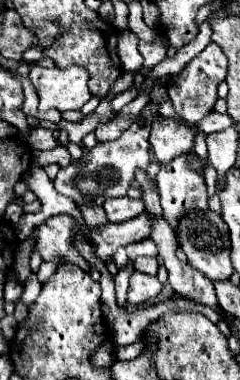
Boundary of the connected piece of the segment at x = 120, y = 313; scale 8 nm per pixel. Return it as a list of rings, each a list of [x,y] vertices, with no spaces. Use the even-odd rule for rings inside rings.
[[[75,236],[75,246],[79,248],[81,256],[85,260],[89,260],[91,266],[101,272],[101,280],[99,280],[101,290],[103,290],[103,294],[101,294],[101,312],[105,314],[105,322],[109,322],[109,328],[113,332],[113,338],[115,338],[117,346],[129,346],[129,344],[141,340],[141,334],[147,330],[149,322],[153,322],[159,316],[173,310],[173,298],[163,300],[163,302],[155,302],[155,304],[145,306],[145,308],[135,310],[135,312],[129,312],[127,308],[119,308],[115,304],[113,278],[111,278],[105,262],[101,262],[93,254],[93,248],[81,236]]]

